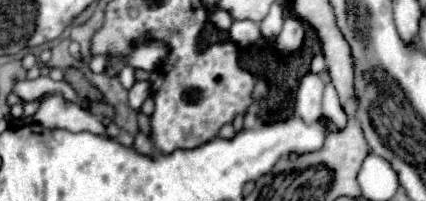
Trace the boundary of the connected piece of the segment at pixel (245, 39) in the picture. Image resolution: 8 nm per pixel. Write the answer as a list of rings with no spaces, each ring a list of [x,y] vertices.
[[[234,22],[232,28],[230,28],[230,40],[240,46],[240,48],[246,48],[246,46],[252,46],[258,36],[260,36],[260,26],[254,24],[254,22]]]

